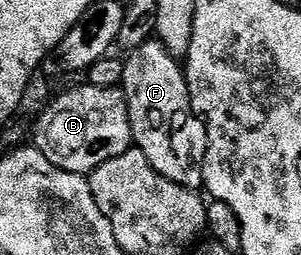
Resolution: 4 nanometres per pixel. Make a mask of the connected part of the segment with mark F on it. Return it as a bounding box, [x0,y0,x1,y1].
[120,38,209,189]

